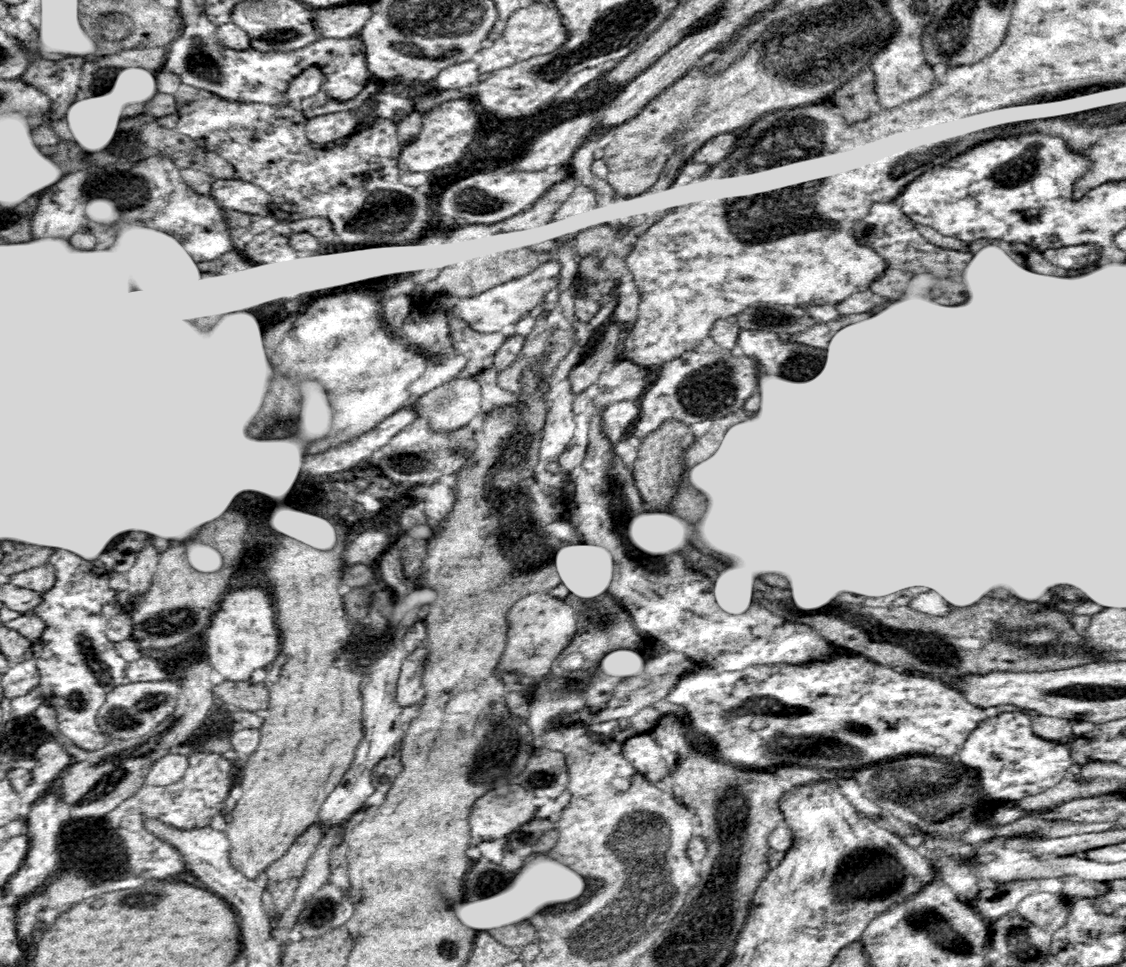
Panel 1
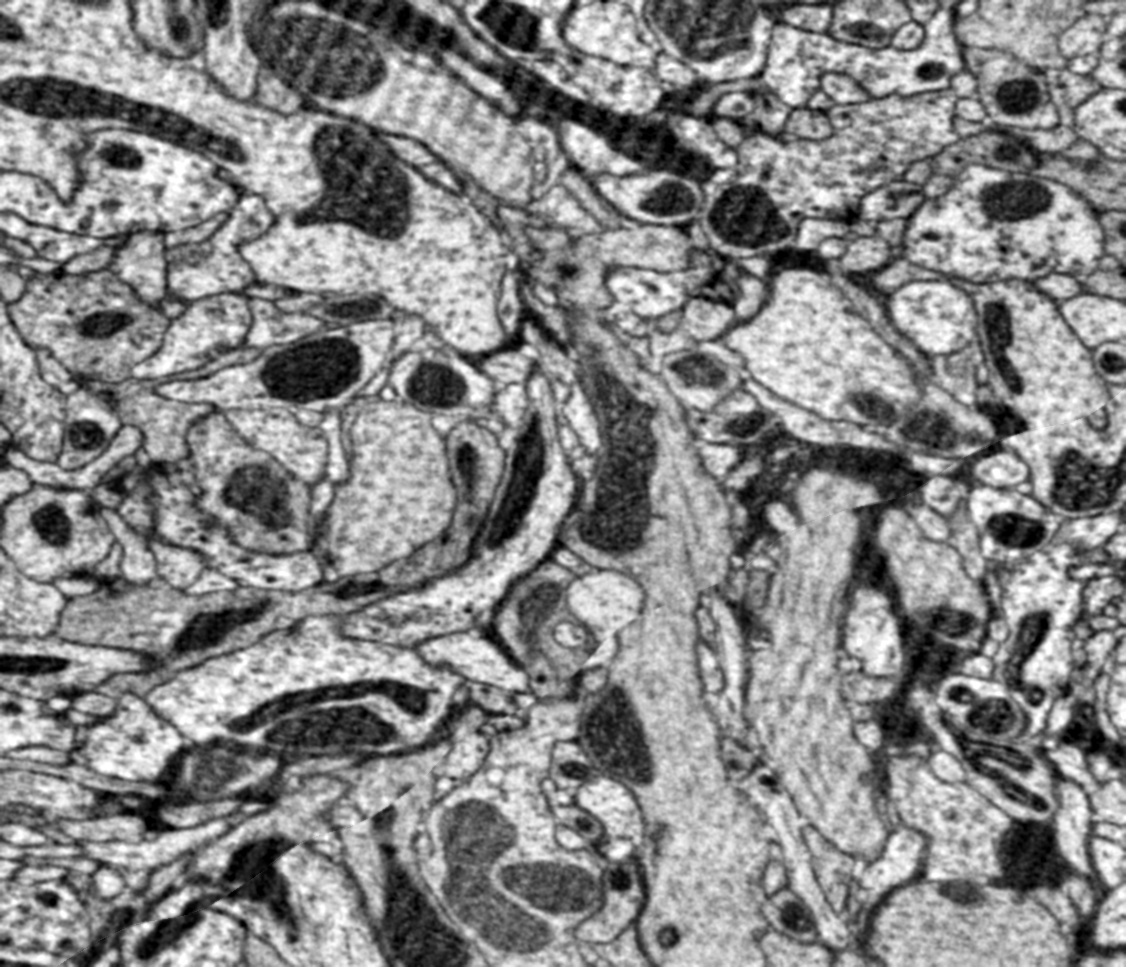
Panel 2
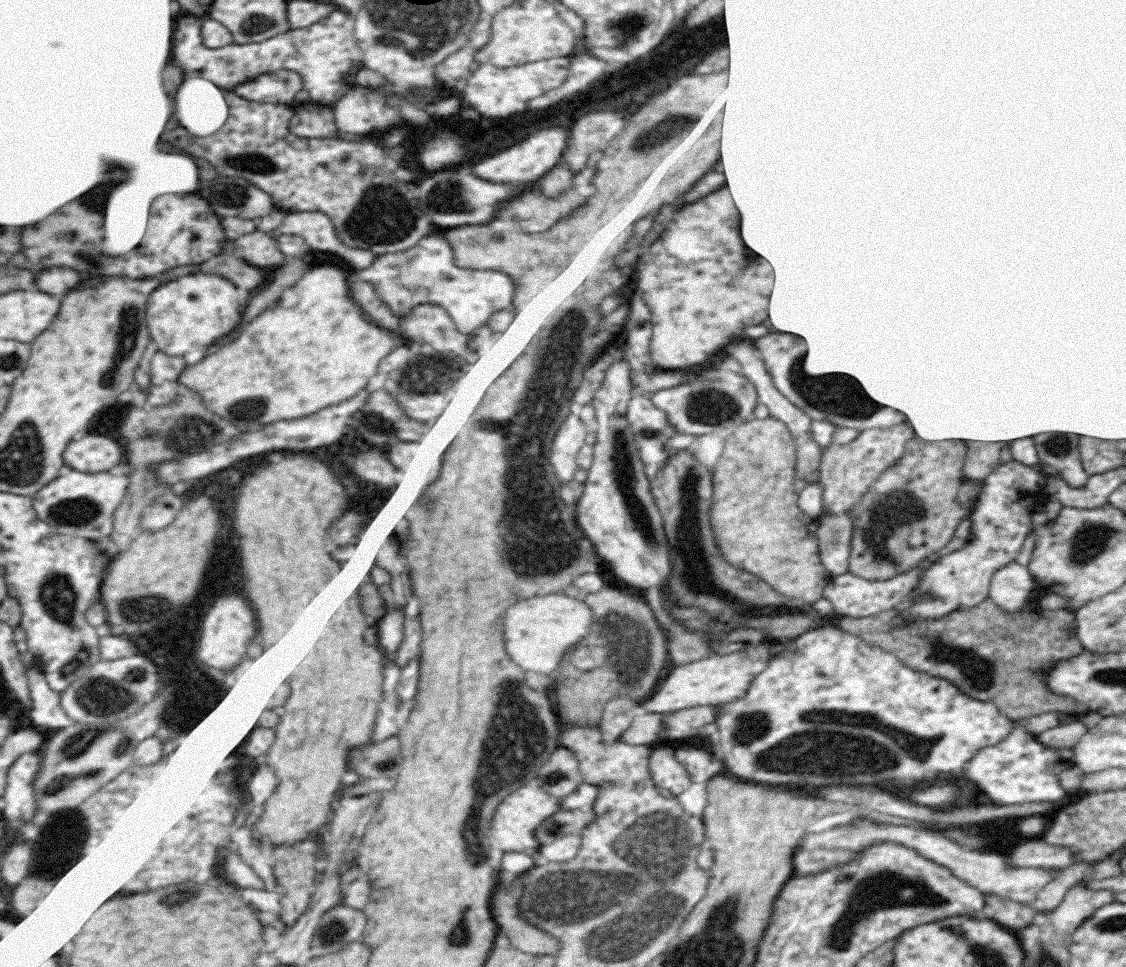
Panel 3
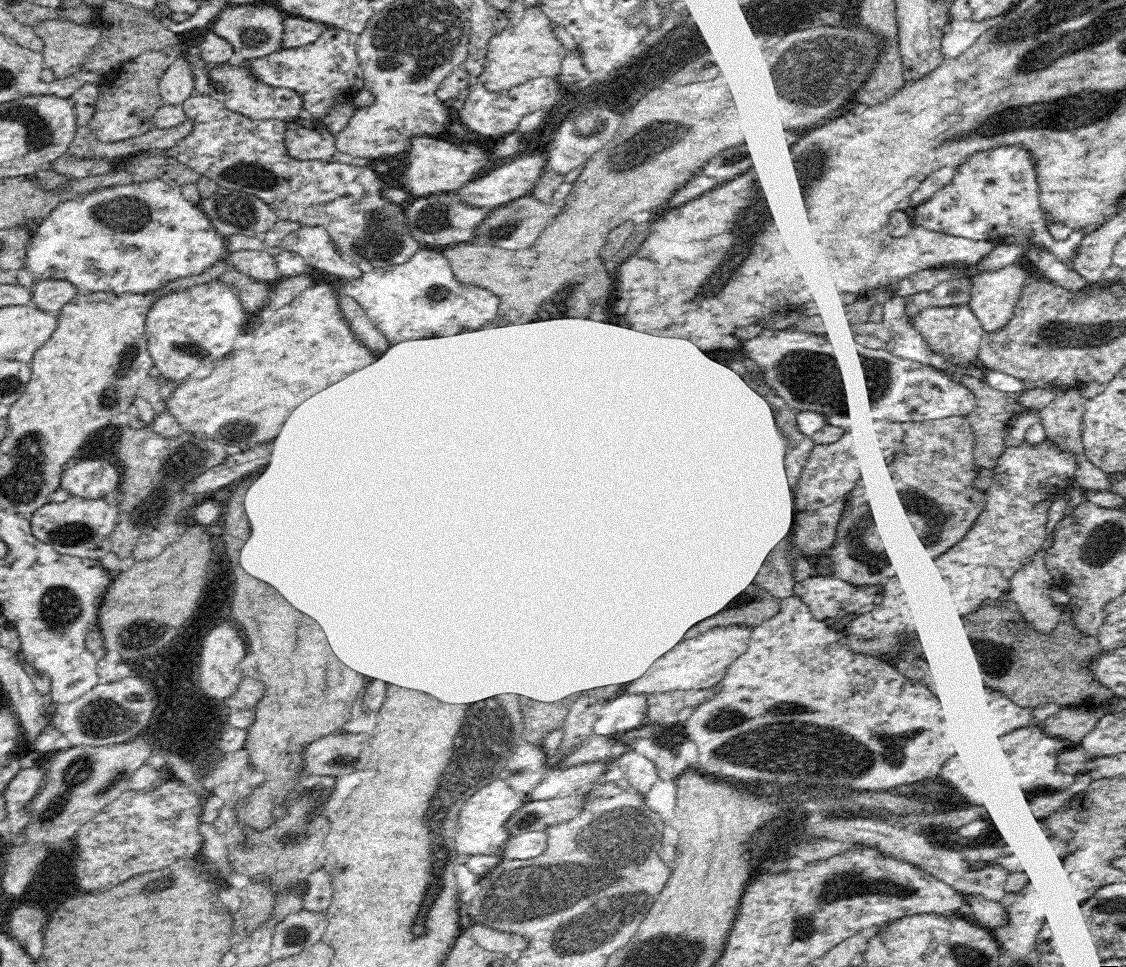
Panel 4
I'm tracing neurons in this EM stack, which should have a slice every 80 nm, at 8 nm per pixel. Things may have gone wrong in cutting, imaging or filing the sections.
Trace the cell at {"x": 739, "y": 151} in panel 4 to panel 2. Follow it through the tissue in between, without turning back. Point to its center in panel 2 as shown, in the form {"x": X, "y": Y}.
{"x": 405, "y": 150}

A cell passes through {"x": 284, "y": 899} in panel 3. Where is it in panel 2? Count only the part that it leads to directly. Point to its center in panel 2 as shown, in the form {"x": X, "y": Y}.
{"x": 833, "y": 868}

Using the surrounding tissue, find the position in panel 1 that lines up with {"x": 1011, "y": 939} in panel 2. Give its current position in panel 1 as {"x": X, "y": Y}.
{"x": 103, "y": 943}

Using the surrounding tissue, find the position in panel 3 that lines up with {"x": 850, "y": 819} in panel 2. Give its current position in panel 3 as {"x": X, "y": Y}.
{"x": 277, "y": 824}

